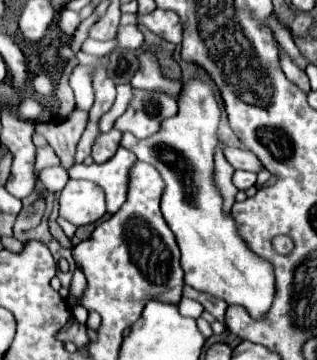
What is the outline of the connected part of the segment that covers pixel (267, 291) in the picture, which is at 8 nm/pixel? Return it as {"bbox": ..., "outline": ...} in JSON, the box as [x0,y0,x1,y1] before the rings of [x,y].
{"bbox":[120,77,274,317],"outline":[[[192,77],[184,83],[176,101],[176,117],[166,117],[152,137],[136,139],[132,133],[124,133],[120,145],[134,151],[140,161],[154,165],[164,181],[160,207],[182,251],[184,283],[220,297],[228,305],[242,305],[252,317],[262,317],[274,299],[272,265],[244,245],[236,233],[234,219],[222,213],[222,197],[212,181],[214,147],[218,143],[216,127],[220,121],[218,99],[210,85]]]}

